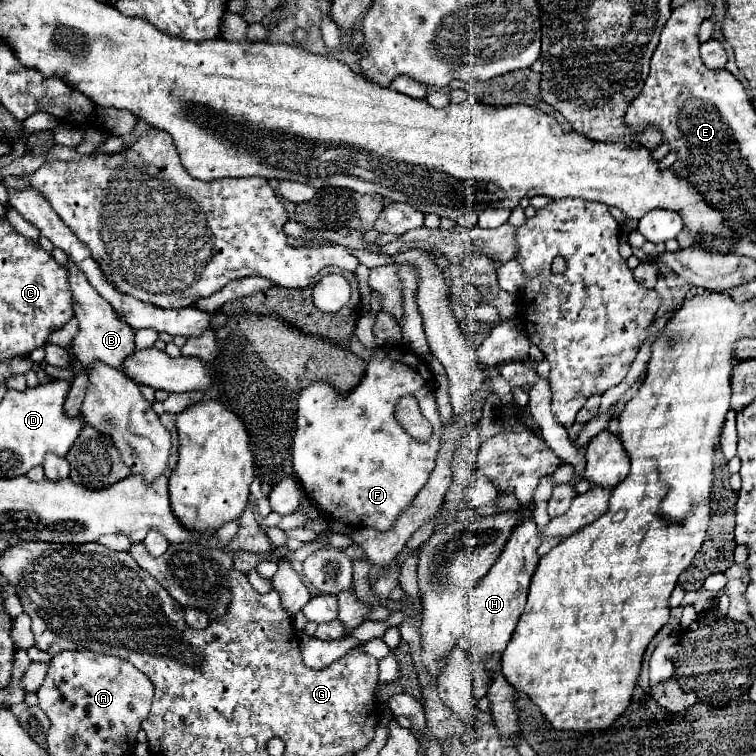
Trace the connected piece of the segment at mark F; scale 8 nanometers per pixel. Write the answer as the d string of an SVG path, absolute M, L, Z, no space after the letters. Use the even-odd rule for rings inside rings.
M387 345L373 349L373 357L367 363L365 377L361 377L361 385L353 389L353 393L337 393L333 385L325 385L325 381L315 381L313 385L301 391L297 403L297 423L293 435L293 469L297 479L301 481L307 499L315 503L315 507L333 521L343 521L355 529L373 527L379 531L389 531L397 515L403 513L417 493L429 481L431 471L435 469L435 459L441 447L441 421L435 403L433 389L433 373L407 345ZM405 395L417 399L423 417L433 427L433 437L427 443L415 441L395 419L397 401Z

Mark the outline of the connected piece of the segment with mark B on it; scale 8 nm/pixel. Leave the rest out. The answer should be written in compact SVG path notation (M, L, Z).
M69 263L69 283L73 289L73 303L75 303L75 317L79 319L79 333L73 339L73 353L75 359L89 369L97 361L121 369L129 355L135 353L135 331L113 311L113 307L89 285L87 277Z

